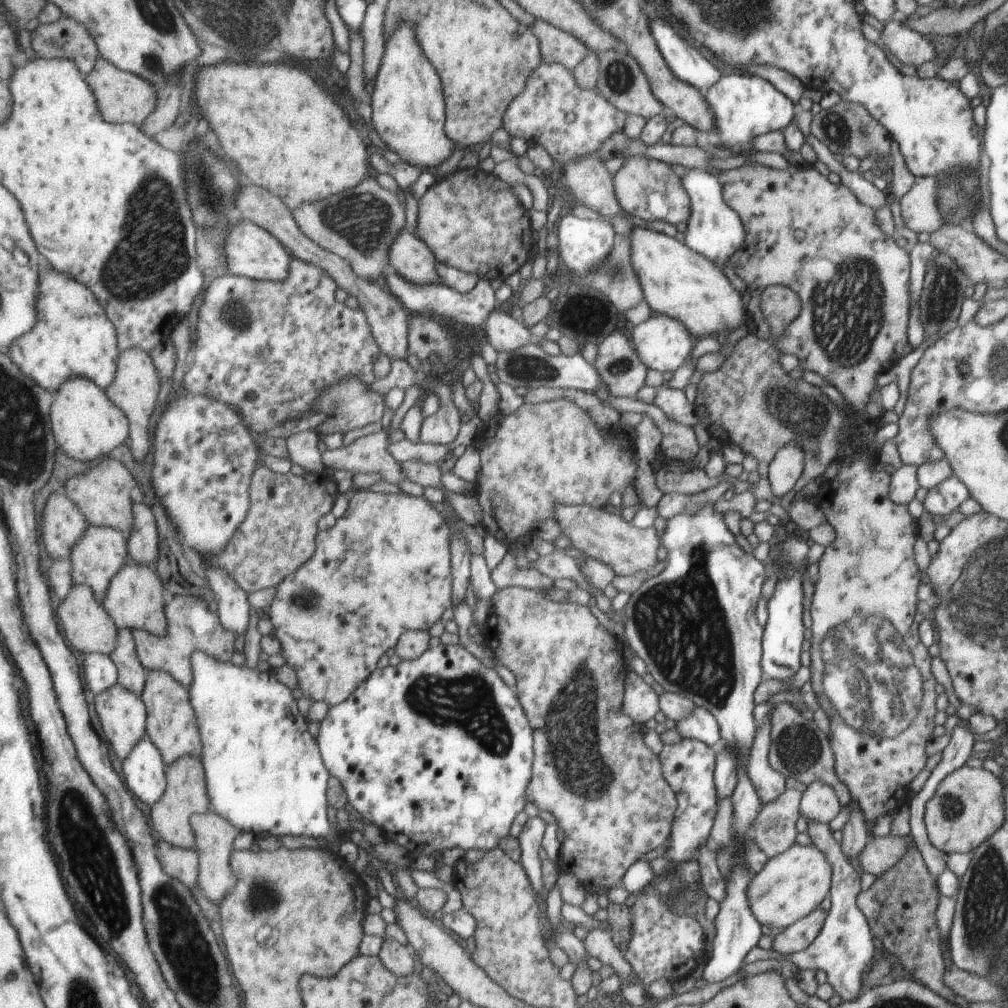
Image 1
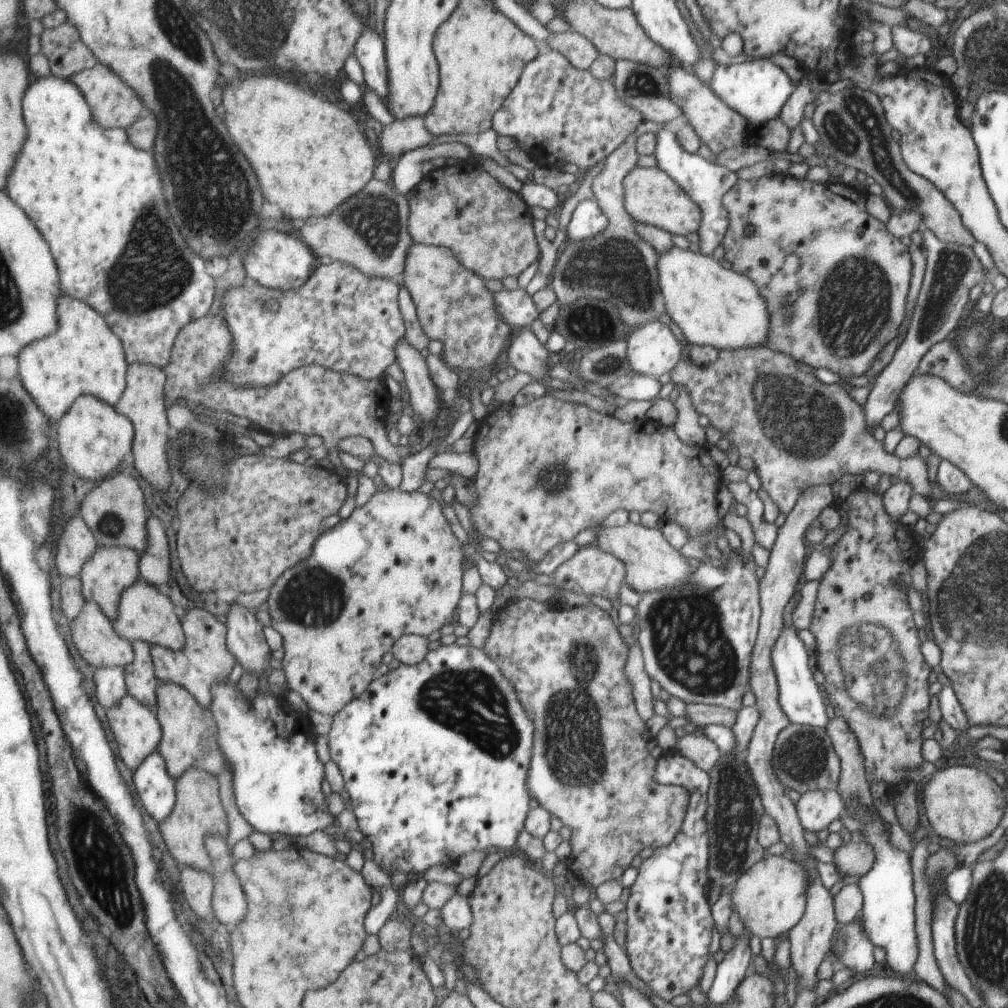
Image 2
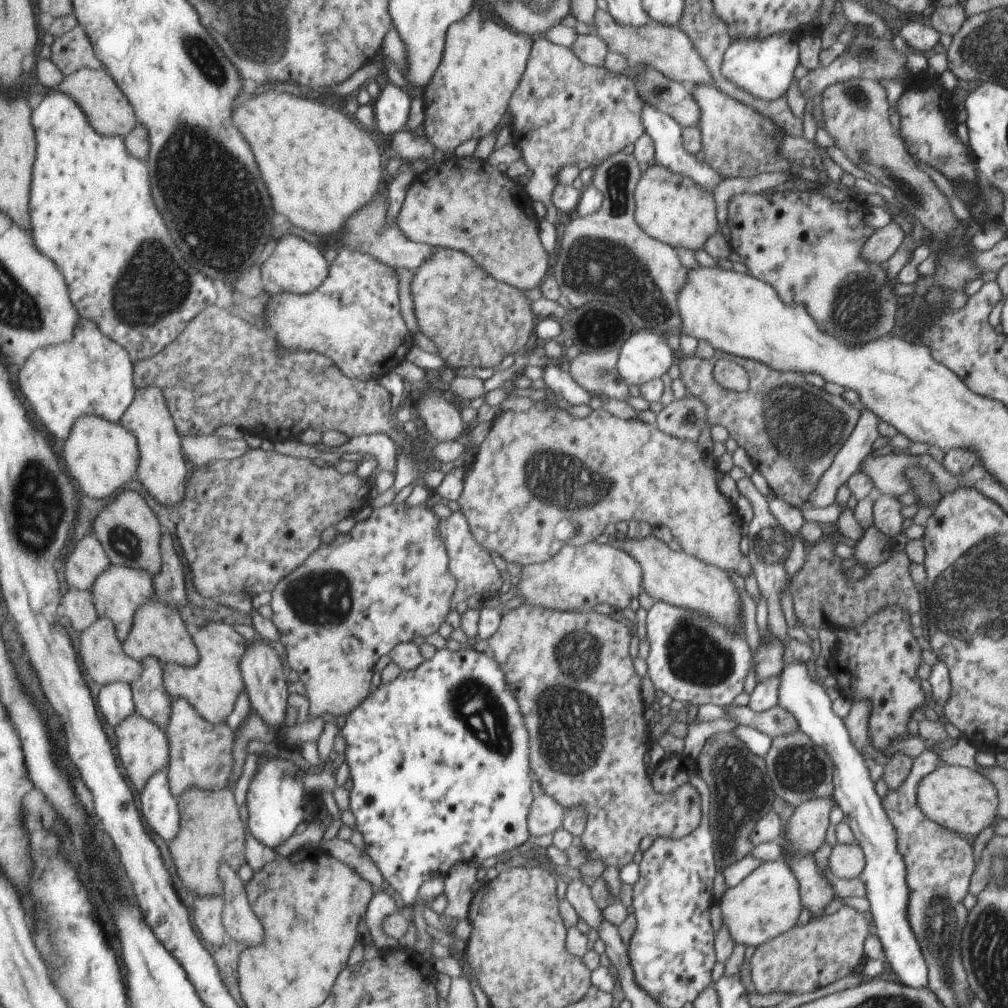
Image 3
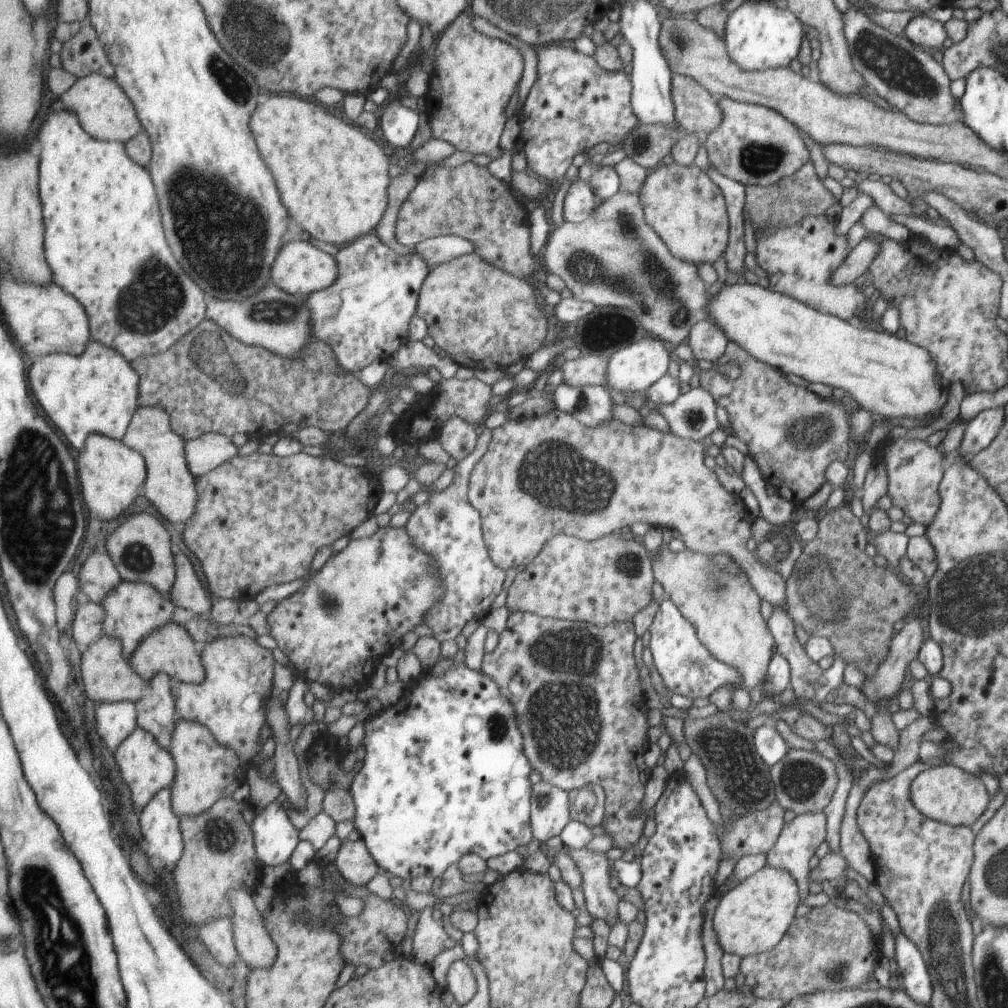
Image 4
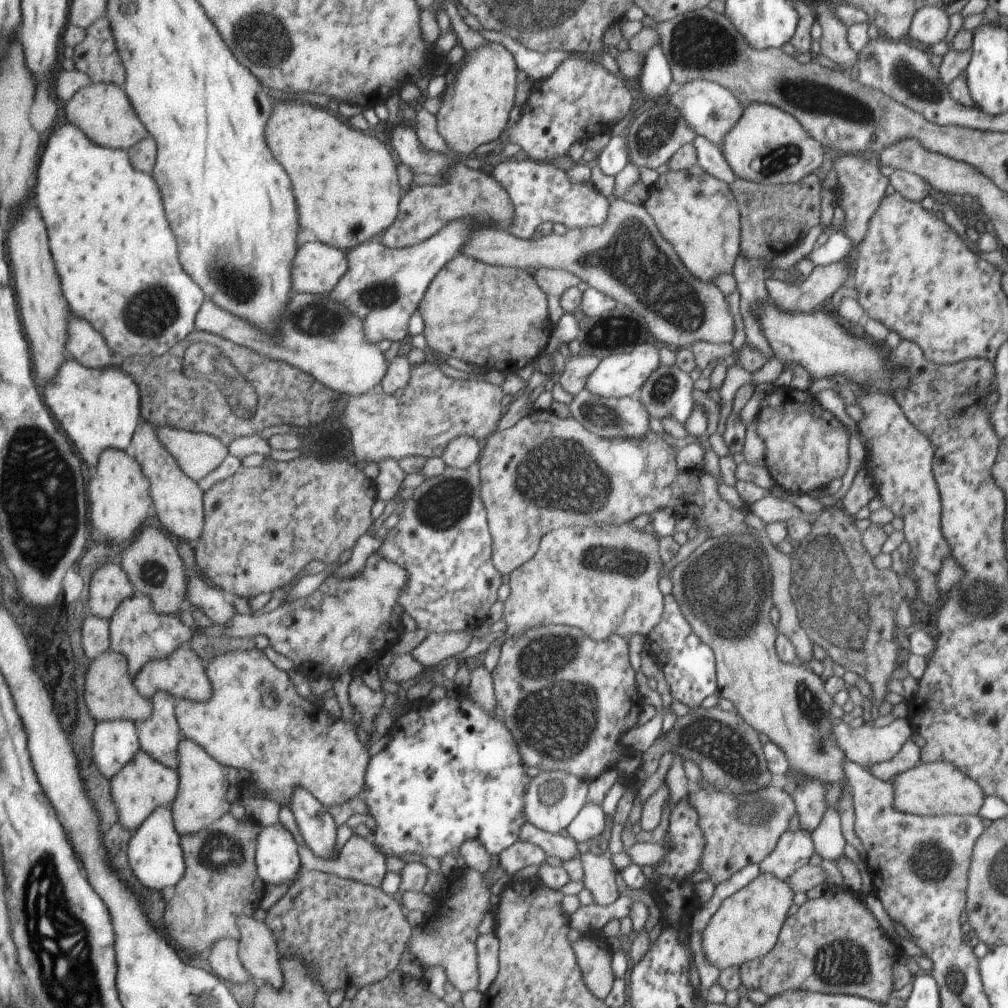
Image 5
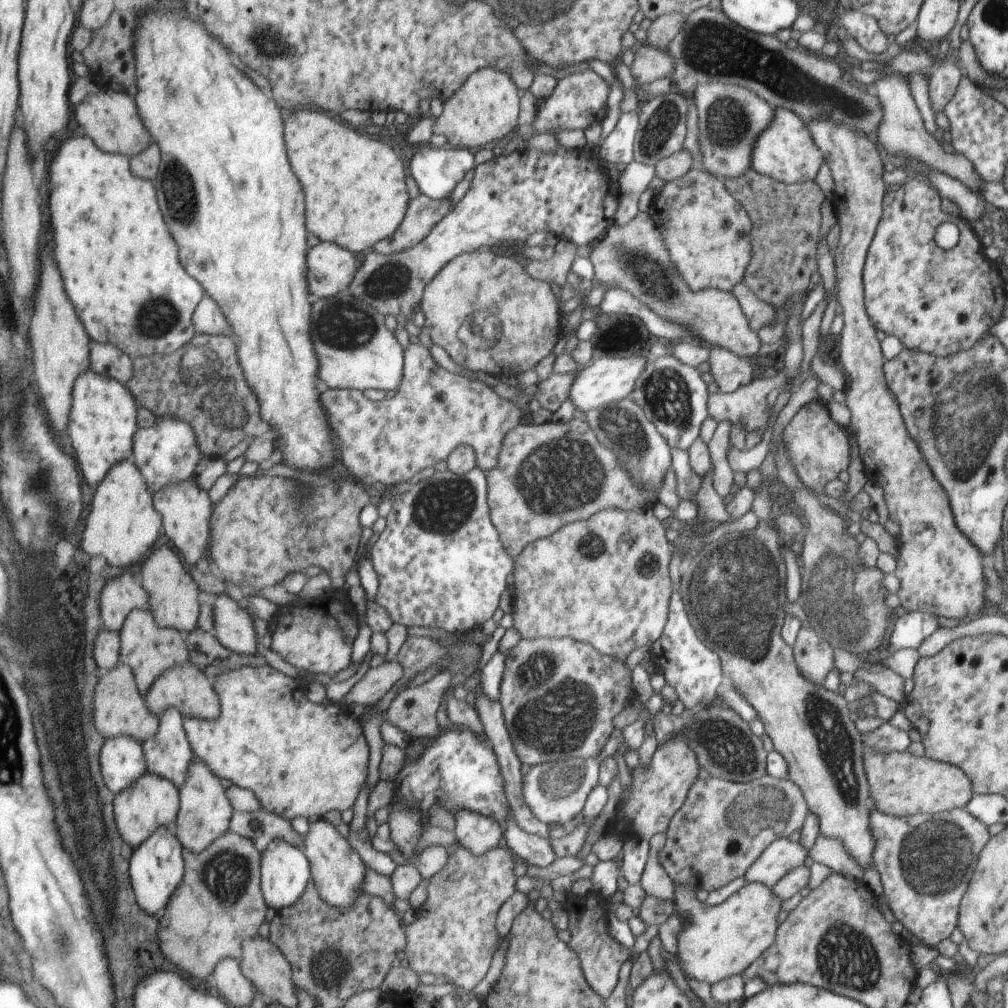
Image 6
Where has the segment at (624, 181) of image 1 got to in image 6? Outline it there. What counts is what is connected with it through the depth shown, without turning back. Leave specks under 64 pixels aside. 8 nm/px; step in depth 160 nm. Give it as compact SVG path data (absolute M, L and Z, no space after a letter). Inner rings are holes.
M693 165L683 176L667 181L654 195L648 205L648 214L653 223L660 228L669 260L680 273L680 277L693 291L708 288L730 291L742 280L743 270L749 260L749 230L751 222L747 214L735 206L735 198L724 187L724 183L716 180L713 175L699 165Z

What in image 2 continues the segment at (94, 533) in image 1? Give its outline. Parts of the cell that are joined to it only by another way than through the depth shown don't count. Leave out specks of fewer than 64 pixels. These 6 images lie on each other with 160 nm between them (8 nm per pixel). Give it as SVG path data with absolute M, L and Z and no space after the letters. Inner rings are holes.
M99 544L95 556L84 566L79 574L86 601L96 602L113 620L117 618L121 595L136 583L140 574L140 554L124 546L105 546Z

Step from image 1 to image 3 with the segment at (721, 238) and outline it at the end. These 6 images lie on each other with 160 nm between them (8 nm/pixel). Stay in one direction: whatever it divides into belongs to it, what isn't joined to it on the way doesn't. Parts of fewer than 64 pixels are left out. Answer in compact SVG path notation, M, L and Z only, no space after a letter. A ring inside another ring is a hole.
M642 101L641 116L643 117L644 132L651 138L654 153L650 164L661 165L669 169L672 173L680 174L682 177L688 177L700 189L712 194L713 188L724 179L721 173L711 168L705 161L699 161L688 150L684 148L683 127L677 121L674 121L669 115L657 110L653 105L647 105Z

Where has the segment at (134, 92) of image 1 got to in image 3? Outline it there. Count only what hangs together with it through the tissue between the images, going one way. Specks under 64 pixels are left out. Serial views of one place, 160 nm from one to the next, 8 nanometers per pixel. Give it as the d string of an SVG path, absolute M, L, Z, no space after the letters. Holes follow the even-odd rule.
M105 66L99 70L83 67L72 75L66 76L59 88L72 96L81 105L81 108L84 108L93 128L103 136L105 134L107 136L113 136L113 134L127 136L135 130L139 123L136 117L136 109L133 108L128 96Z

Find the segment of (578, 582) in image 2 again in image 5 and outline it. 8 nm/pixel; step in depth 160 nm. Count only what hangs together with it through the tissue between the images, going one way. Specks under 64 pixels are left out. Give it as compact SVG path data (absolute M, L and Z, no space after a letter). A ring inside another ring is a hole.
M629 523L621 526L587 528L559 528L545 535L533 560L521 564L506 577L510 595L504 600L503 616L506 624L501 644L507 637L533 630L541 625L565 625L580 628L593 640L607 640L611 635L629 639L633 634L647 636L660 622L664 598L657 588L661 559L657 556L657 542L651 534L632 528Z

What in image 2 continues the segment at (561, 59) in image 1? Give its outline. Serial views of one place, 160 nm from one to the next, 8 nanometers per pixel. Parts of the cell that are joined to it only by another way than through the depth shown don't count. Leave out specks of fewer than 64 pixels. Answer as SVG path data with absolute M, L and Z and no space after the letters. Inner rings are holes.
M573 30L549 33L544 40L544 48L561 53L573 66L581 70L588 70L598 55L596 48L586 38Z

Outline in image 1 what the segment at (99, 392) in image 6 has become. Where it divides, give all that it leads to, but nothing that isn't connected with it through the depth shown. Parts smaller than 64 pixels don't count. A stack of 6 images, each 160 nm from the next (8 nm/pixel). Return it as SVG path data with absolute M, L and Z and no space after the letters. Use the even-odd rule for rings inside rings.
M44 262L40 276L40 320L37 326L13 342L9 355L37 384L53 392L60 390L69 379L85 377L107 390L115 382L120 360L120 345L116 325L109 318L93 291L69 273L59 272Z

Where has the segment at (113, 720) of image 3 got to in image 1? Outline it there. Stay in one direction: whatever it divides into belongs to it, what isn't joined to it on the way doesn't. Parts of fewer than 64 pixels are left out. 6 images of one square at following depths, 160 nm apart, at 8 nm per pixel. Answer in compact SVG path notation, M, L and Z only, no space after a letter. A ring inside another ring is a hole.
M85 653L83 665L86 685L95 696L118 683L119 671L109 655Z

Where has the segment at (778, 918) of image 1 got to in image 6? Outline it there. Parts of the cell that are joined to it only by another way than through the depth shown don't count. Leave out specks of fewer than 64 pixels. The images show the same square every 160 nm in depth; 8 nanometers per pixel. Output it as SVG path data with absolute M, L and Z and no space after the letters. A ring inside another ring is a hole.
M747 883L721 903L709 907L703 906L695 897L695 890L685 885L674 886L673 892L674 906L683 922L675 955L679 957L684 976L712 985L725 977L741 974L774 943L781 902L767 885Z

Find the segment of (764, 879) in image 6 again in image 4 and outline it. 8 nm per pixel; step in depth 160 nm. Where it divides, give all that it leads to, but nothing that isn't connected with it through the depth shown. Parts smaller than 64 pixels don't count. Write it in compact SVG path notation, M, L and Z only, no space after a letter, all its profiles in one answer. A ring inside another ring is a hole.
M822 812L795 815L789 823L785 823L783 830L780 832L780 838L777 839L774 846L766 852L765 866L787 871L792 877L796 877L796 883L800 885L802 901L809 894L807 884L809 864L807 864L807 862L809 862L809 858L815 854L817 846L819 846L823 840L826 840L825 817Z

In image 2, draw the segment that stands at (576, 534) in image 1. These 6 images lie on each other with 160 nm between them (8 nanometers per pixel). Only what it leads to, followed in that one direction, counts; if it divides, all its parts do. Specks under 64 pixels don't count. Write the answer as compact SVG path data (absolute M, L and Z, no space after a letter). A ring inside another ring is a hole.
M627 521L622 526L605 526L595 531L593 544L598 549L619 558L626 568L626 581L636 593L675 588L689 577L689 566L678 550L673 550L661 535L661 529L649 530L641 523Z

